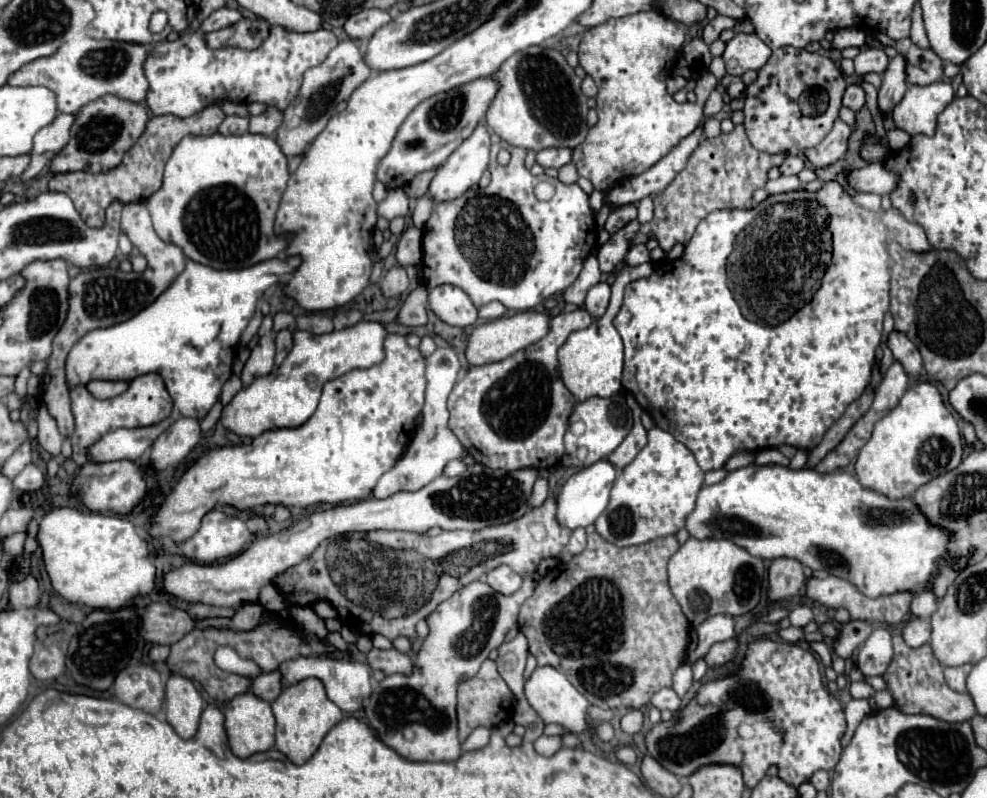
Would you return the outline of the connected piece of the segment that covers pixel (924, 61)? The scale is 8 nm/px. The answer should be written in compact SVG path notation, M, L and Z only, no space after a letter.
M909 38L897 41L895 48L906 55L906 73L910 85L930 85L944 77L944 61L932 49L922 49Z

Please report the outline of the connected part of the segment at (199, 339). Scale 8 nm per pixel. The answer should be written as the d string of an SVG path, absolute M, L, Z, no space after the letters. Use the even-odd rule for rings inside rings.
M298 255L274 257L246 269L222 271L188 261L178 279L142 313L114 327L96 329L84 335L72 347L66 361L68 387L86 385L92 379L130 381L154 369L164 377L166 387L174 399L172 415L166 421L152 427L116 429L90 447L90 457L94 461L138 461L148 455L156 437L166 431L178 417L204 419L212 405L218 401L220 389L232 373L232 353L236 351L236 343L256 311L258 297L262 297L268 287L278 283L280 273L294 273L300 261L302 259Z

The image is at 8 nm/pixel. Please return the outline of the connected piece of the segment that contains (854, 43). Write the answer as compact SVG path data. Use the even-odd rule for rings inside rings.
M846 27L834 33L834 41L832 41L834 49L846 49L846 47L866 47L866 37L864 31L860 31L858 27Z

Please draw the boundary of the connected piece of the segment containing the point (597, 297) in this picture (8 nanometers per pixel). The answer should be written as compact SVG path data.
M602 281L602 283L596 283L596 285L588 291L584 307L586 307L586 311L588 311L592 317L600 319L602 313L606 311L606 307L608 307L608 301L610 301L610 285Z

